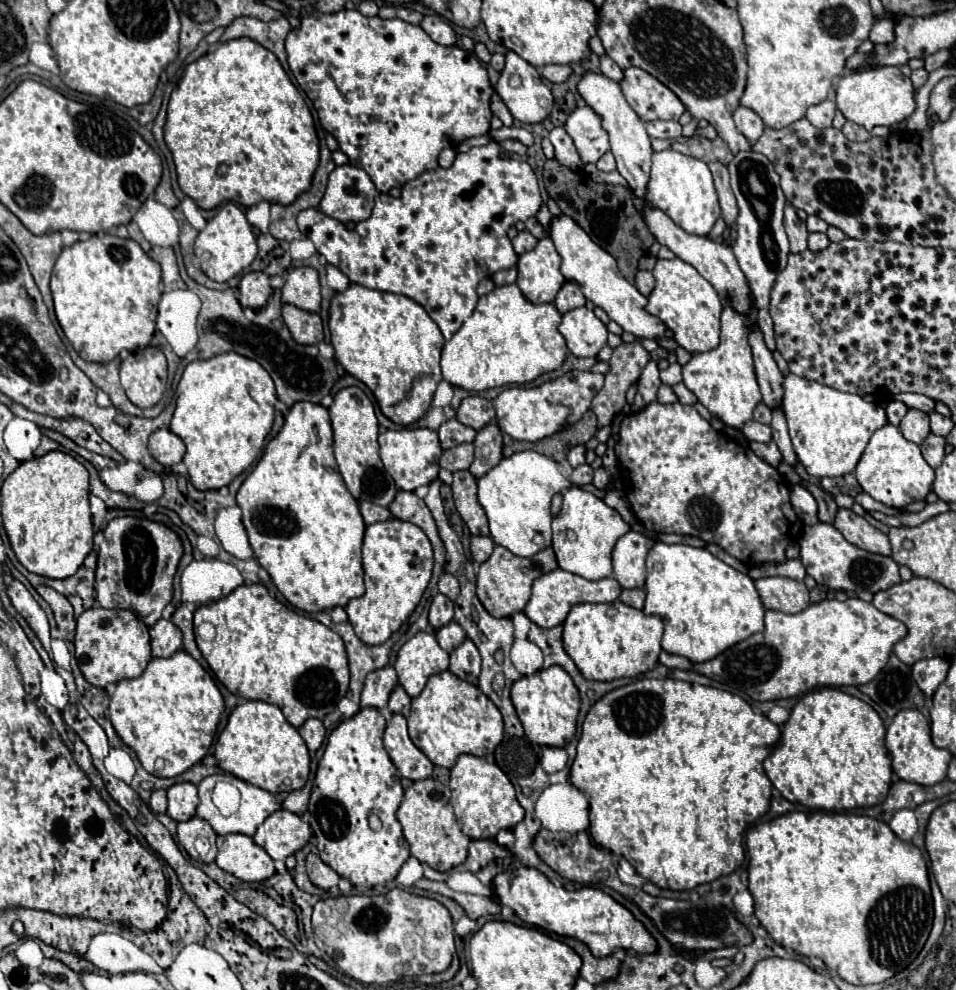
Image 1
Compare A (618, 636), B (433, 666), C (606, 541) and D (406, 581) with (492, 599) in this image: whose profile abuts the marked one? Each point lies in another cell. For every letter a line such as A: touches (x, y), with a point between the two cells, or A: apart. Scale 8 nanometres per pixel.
A: apart
B: apart
C: touches (555, 555)
D: apart

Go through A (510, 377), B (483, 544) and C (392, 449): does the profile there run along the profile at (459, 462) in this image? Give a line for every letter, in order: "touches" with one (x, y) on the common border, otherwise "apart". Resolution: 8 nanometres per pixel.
A: apart
B: apart
C: touches (438, 459)

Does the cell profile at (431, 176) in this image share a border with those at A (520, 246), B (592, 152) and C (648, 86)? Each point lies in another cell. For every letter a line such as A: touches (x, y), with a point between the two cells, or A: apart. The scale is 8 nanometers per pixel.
A: touches (513, 248)
B: apart
C: apart

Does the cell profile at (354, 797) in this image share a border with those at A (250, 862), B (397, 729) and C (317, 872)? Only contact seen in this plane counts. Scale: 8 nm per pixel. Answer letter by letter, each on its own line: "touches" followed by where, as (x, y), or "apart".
A: apart
B: touches (387, 751)
C: touches (327, 864)

